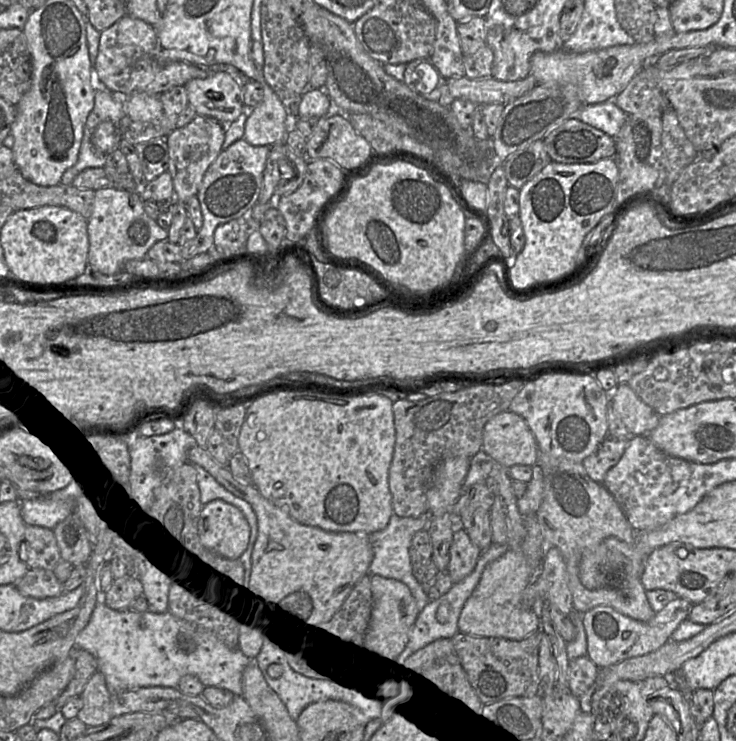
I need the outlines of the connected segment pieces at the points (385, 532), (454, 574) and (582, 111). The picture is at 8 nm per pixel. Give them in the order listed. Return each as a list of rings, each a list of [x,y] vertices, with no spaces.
[[[393,513],[388,525],[384,529],[368,535],[373,550],[373,559],[369,566],[369,574],[380,575],[403,582],[410,589],[419,612],[425,607],[429,600],[421,584],[417,582],[412,573],[409,549],[414,534],[417,531],[425,530],[429,524],[429,520],[429,514],[420,517],[400,517]]]
[[[463,529],[453,532],[446,569],[452,583],[461,581],[473,571],[480,554],[480,549],[471,542]]]
[[[605,101],[598,104],[582,105],[571,115],[571,118],[580,120],[611,137],[615,137],[627,120],[628,114],[616,104]]]

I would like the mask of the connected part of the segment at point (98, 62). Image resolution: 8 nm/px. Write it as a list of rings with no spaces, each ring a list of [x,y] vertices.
[[[125,15],[101,32],[93,70],[96,71],[100,82],[107,89],[126,96],[137,92],[159,96],[173,87],[184,86],[192,79],[206,78],[221,71],[238,72],[231,66],[222,64],[207,67],[158,60],[156,29],[145,21],[129,15]]]

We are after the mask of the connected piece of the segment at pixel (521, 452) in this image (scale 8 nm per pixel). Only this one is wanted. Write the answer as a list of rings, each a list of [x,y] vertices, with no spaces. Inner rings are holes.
[[[503,411],[487,421],[482,433],[482,451],[504,467],[533,466],[538,446],[525,420],[510,411]]]

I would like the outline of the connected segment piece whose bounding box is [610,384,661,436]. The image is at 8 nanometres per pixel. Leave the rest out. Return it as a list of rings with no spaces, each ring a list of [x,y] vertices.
[[[617,384],[610,393],[610,404],[630,436],[647,435],[656,428],[661,418],[635,394],[628,384]]]

